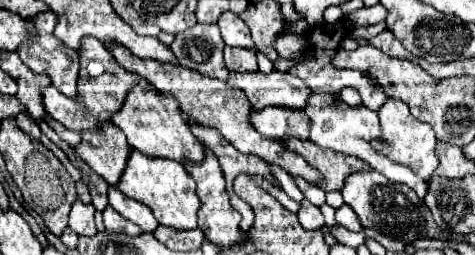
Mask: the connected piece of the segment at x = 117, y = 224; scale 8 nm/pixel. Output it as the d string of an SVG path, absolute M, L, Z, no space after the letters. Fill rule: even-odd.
M110 205L104 209L104 225L108 231L114 231L114 233L124 233L124 235L142 235L144 233L132 221L116 215L116 211Z

